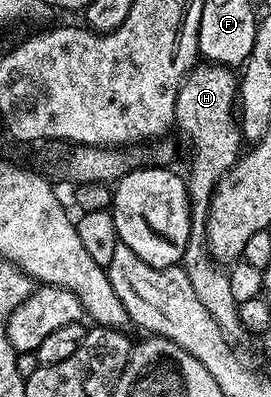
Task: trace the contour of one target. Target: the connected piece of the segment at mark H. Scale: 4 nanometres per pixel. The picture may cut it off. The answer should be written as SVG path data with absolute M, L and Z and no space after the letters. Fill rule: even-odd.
M200 62L180 84L178 98L174 102L175 127L188 139L192 151L192 169L186 172L188 197L192 203L192 236L184 251L182 267L194 286L194 294L202 301L202 306L210 310L210 318L218 322L227 340L239 342L246 336L240 321L240 306L234 294L230 294L230 278L227 271L208 252L204 226L208 223L208 206L212 195L220 185L220 180L235 166L241 155L242 133L238 127L238 116L234 109L238 104L238 76L231 67L222 64Z

